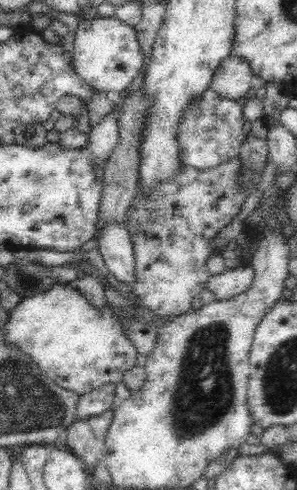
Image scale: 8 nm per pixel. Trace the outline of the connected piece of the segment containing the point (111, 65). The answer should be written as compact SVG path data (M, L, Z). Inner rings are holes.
M91 17L81 18L73 40L72 63L75 72L93 89L121 92L137 76L142 67L142 50L139 46L136 30L118 18Z

